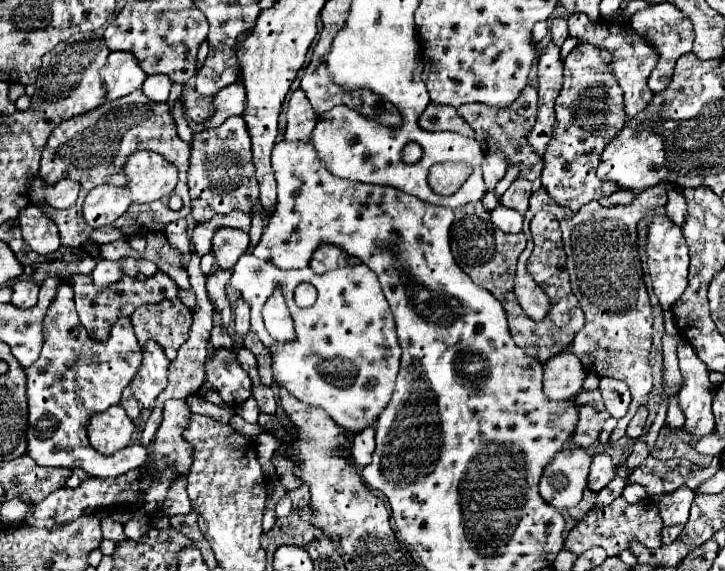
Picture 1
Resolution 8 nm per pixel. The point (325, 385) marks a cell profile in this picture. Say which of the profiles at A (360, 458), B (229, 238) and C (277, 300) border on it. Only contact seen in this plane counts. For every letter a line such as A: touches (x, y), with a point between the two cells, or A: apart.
A: touches (363, 430)
B: touches (237, 260)
C: touches (289, 314)

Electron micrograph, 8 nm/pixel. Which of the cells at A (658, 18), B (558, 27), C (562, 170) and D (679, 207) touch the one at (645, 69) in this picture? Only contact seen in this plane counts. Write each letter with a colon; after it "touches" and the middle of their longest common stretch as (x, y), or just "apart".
A: touches (655, 52)
B: touches (567, 27)
C: touches (613, 72)
D: apart

